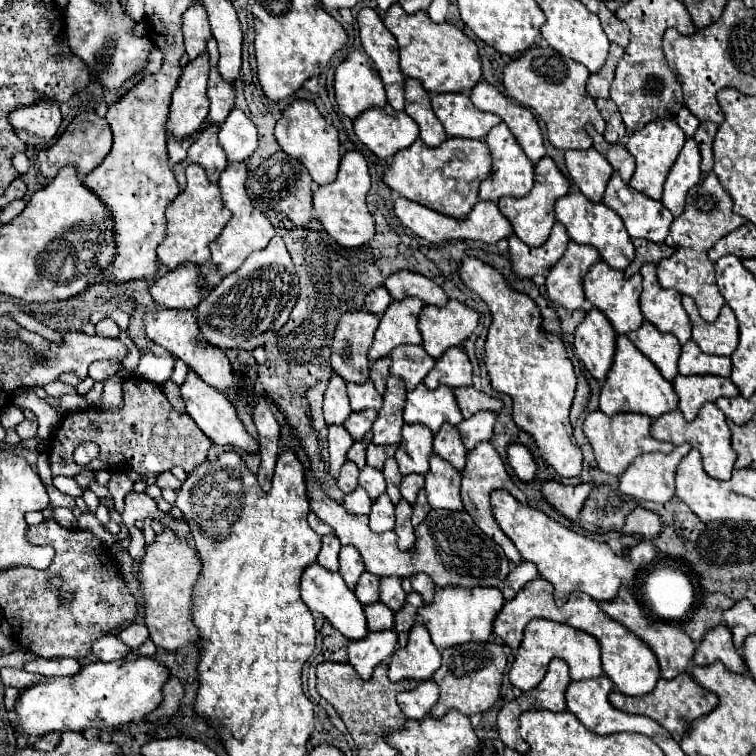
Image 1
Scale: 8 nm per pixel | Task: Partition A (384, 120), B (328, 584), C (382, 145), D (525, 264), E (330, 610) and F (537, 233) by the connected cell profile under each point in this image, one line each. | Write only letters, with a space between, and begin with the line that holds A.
A C
B E
D
F

